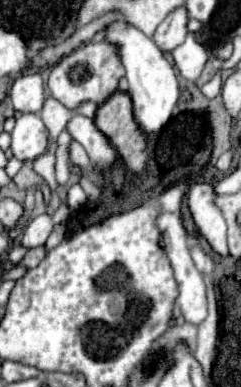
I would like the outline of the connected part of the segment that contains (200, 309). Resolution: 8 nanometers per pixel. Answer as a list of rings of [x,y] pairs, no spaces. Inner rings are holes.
[[[161,213],[157,217],[157,227],[163,233],[163,241],[165,241],[165,253],[171,261],[173,267],[173,275],[175,281],[179,285],[179,297],[177,297],[177,305],[185,317],[187,323],[199,325],[205,317],[207,317],[207,295],[205,295],[205,283],[203,283],[203,275],[197,271],[193,259],[191,259],[191,251],[187,245],[187,231],[183,229],[183,221],[179,215],[175,213]]]

